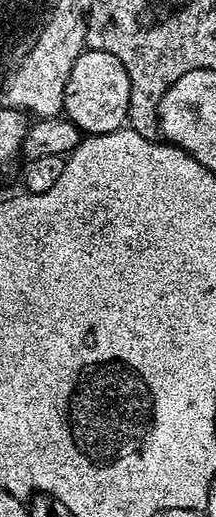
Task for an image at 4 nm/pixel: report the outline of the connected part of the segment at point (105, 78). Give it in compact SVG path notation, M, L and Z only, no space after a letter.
M84 50L73 62L69 82L65 82L63 112L79 127L80 133L96 136L112 132L127 124L129 110L129 74L125 66L108 52Z

